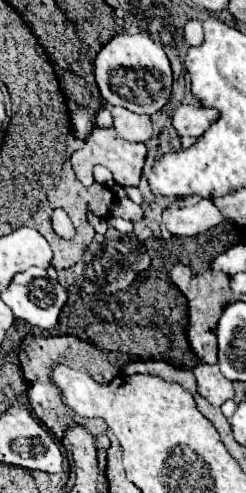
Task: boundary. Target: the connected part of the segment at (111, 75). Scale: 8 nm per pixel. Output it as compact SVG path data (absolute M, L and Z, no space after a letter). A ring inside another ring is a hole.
M115 35L95 57L95 81L99 85L101 97L111 105L121 105L133 113L153 115L171 97L171 65L161 49L149 35ZM155 69L155 71L143 71Z

